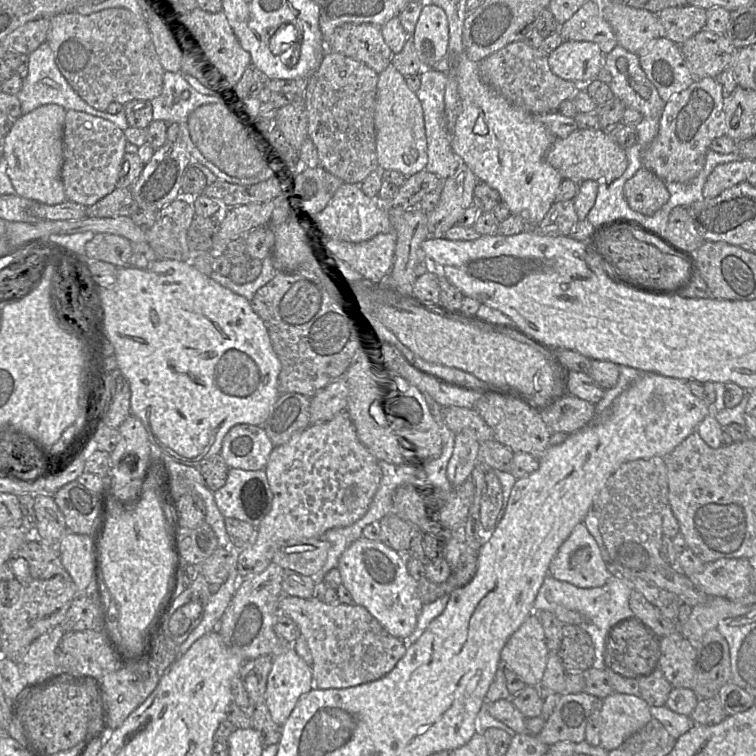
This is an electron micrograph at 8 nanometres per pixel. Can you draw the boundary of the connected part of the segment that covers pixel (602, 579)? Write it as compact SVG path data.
M583 522L574 527L560 546L548 573L580 588L601 587L611 576L596 540Z

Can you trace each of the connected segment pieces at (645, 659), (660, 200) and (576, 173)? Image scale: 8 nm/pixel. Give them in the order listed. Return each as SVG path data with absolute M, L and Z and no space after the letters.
M629 618L615 627L606 635L606 643L601 651L601 657L608 667L622 677L639 678L650 675L658 668L660 657L660 641L648 627L636 618Z
M643 166L625 182L623 193L632 210L647 216L659 211L670 198L666 183Z
M576 129L567 137L555 138L546 154L546 161L561 174L563 179L577 183L585 180L612 182L618 179L628 166L626 150L603 129Z

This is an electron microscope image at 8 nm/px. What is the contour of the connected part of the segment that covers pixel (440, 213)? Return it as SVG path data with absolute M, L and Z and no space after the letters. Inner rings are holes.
M464 163L443 181L438 204L426 212L427 238L443 238L444 233L456 225L464 211L473 205L473 191L478 182L479 179Z

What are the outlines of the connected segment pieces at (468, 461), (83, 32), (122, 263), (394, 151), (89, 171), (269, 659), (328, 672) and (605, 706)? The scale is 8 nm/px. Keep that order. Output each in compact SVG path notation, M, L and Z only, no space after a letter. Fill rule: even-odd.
M461 431L455 435L453 453L447 466L448 479L453 487L459 487L471 476L478 462L479 445L470 431Z
M111 8L90 15L62 13L50 18L46 42L51 47L56 64L71 87L90 106L107 111L112 102L122 105L132 100L153 100L163 88L165 70L151 38L149 25L126 8Z
M98 233L86 243L85 251L87 258L125 268L130 266L132 243L120 235Z
M390 64L378 75L375 106L376 153L383 170L396 170L406 177L425 170L428 155L423 109L405 77Z
M66 111L61 170L66 201L89 207L113 192L117 188L126 143L124 132L111 121L81 111Z
M263 655L243 663L238 676L252 704L265 702L268 675L272 669L273 656Z
M283 595L279 615L290 617L299 627L311 651L312 690L342 689L378 680L405 655L406 640L389 634L369 611L357 604L327 604L324 601Z
M612 693L602 700L601 743L607 751L622 745L651 719L649 705L634 695Z

